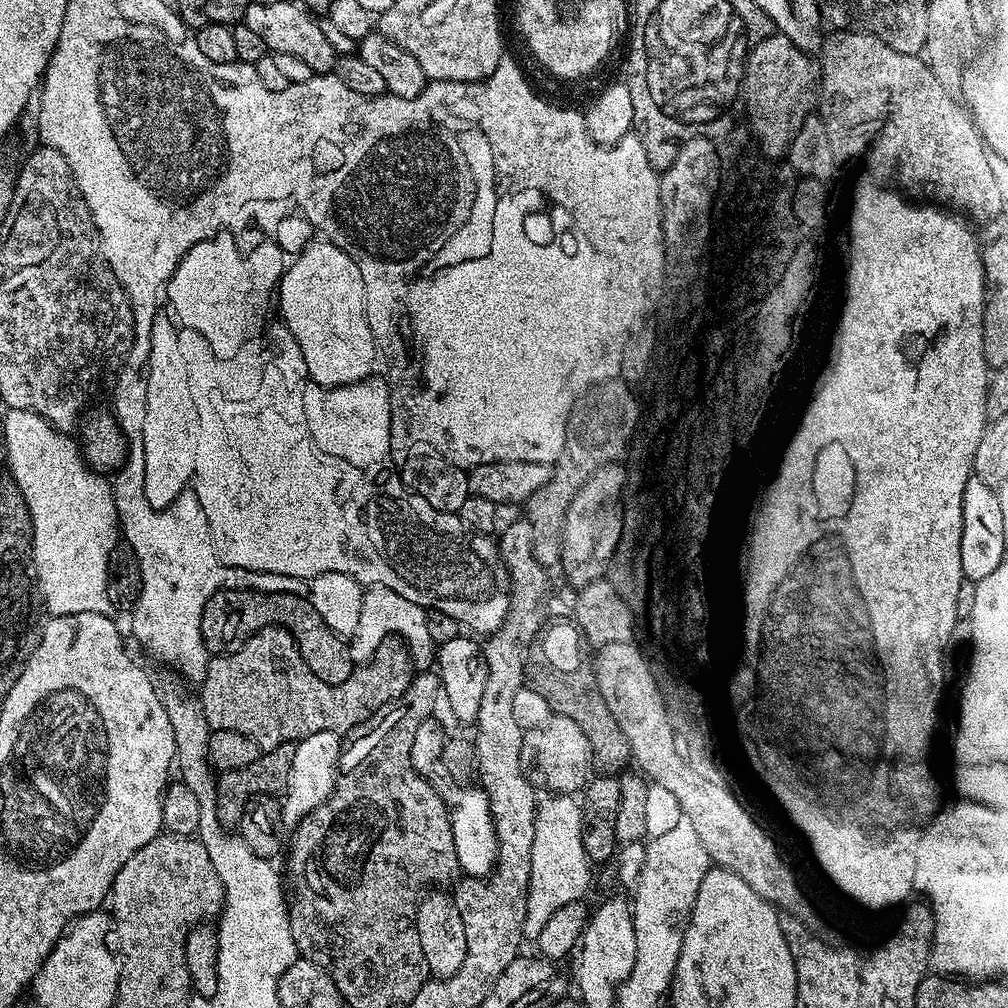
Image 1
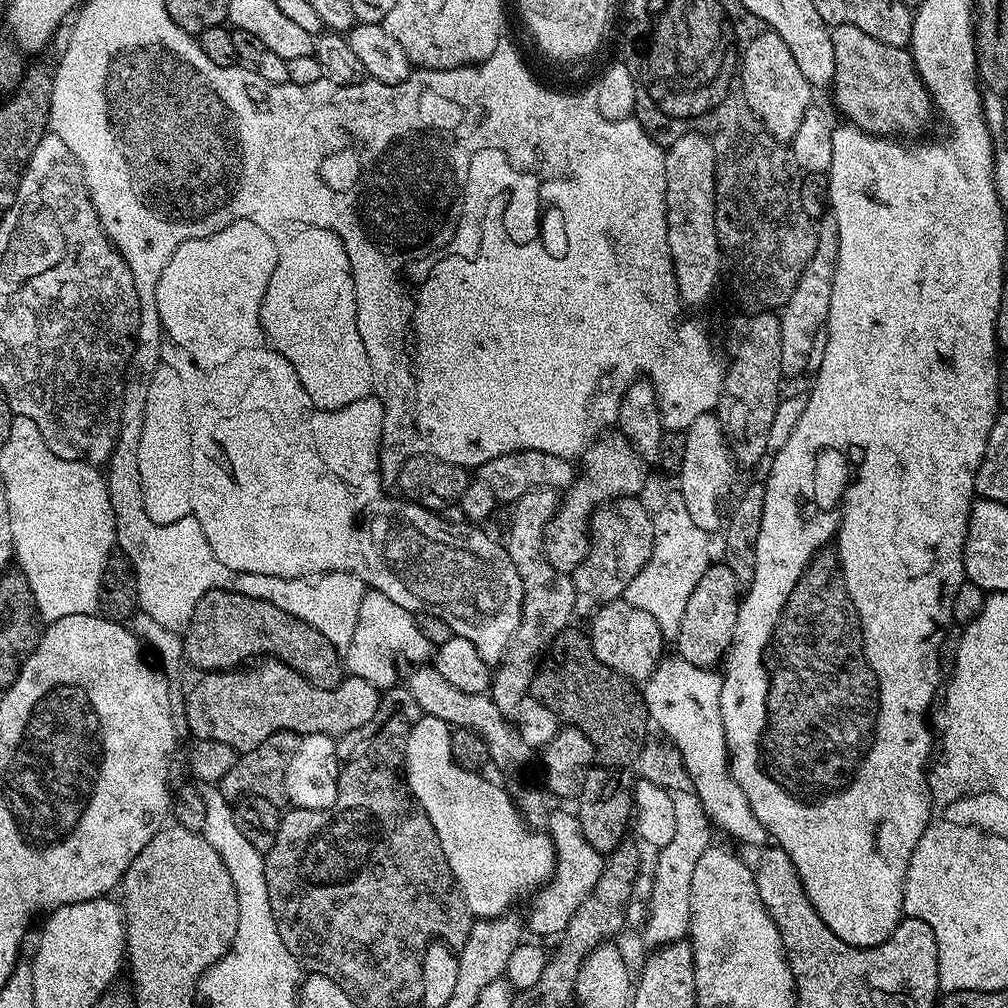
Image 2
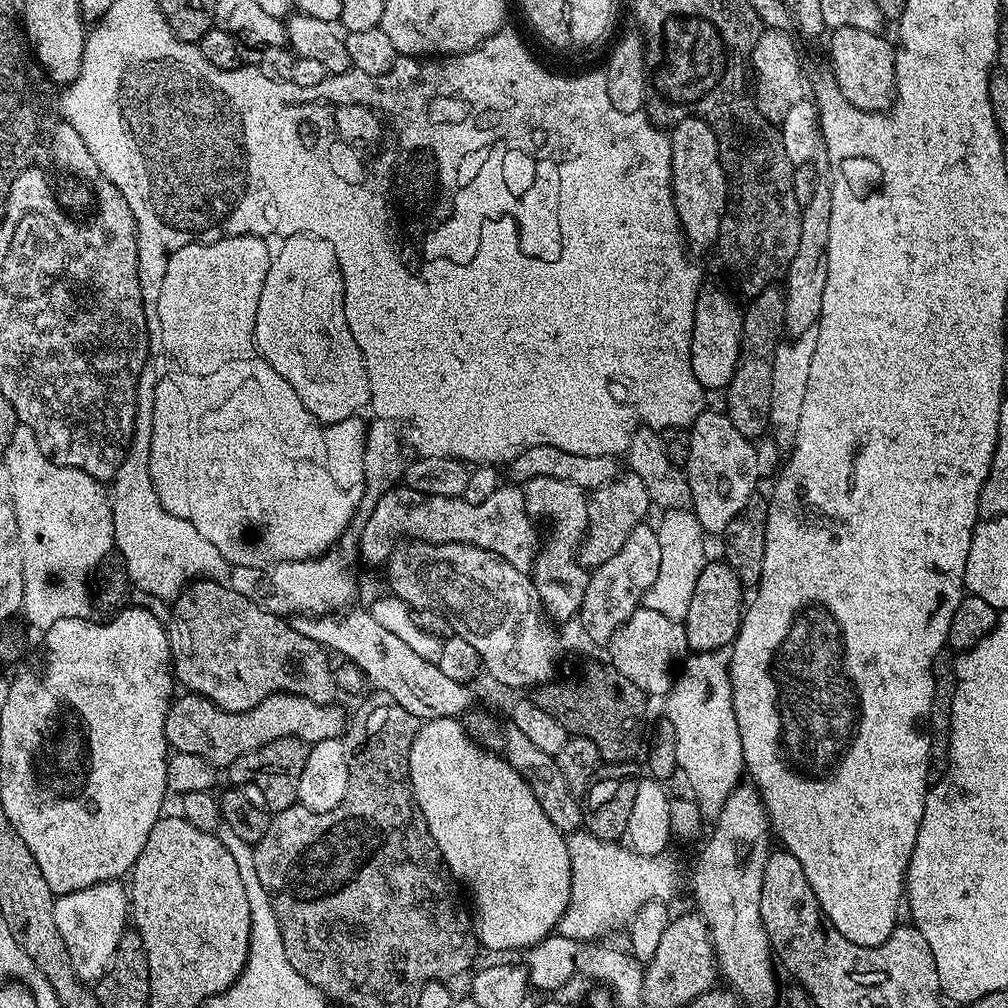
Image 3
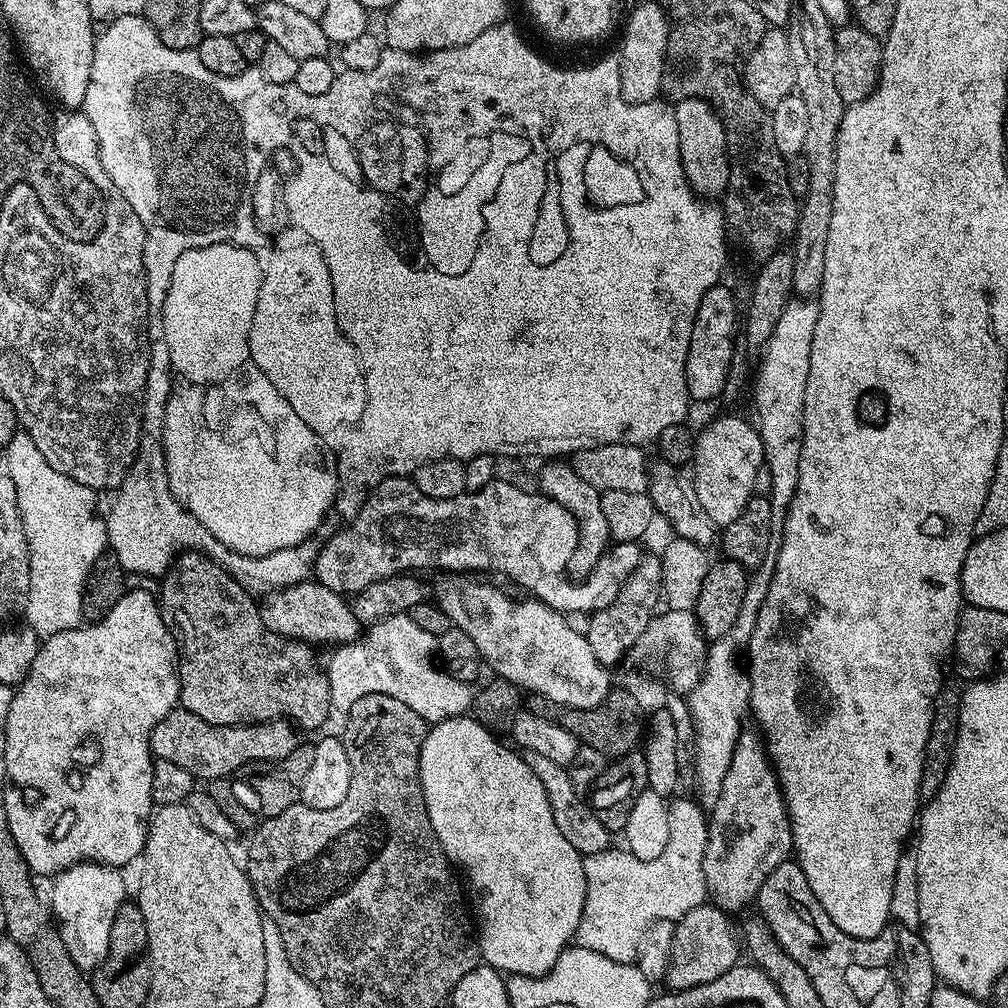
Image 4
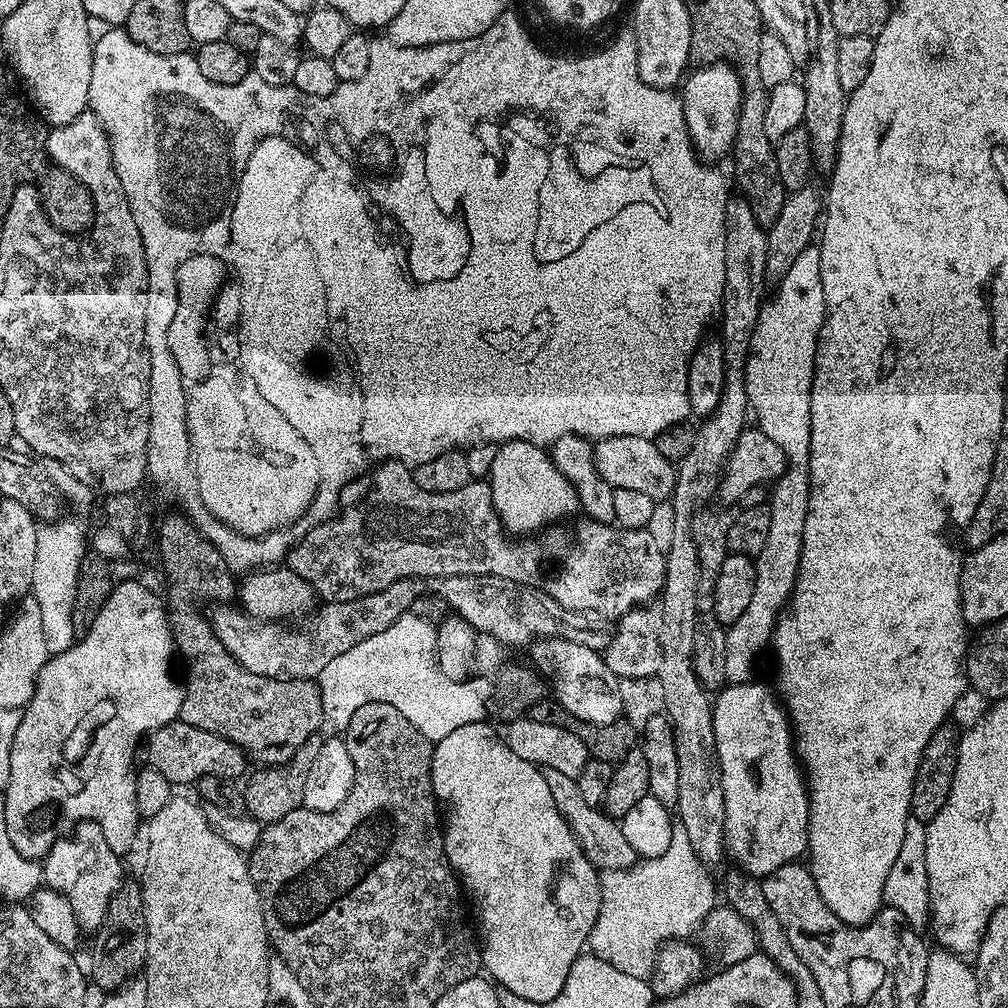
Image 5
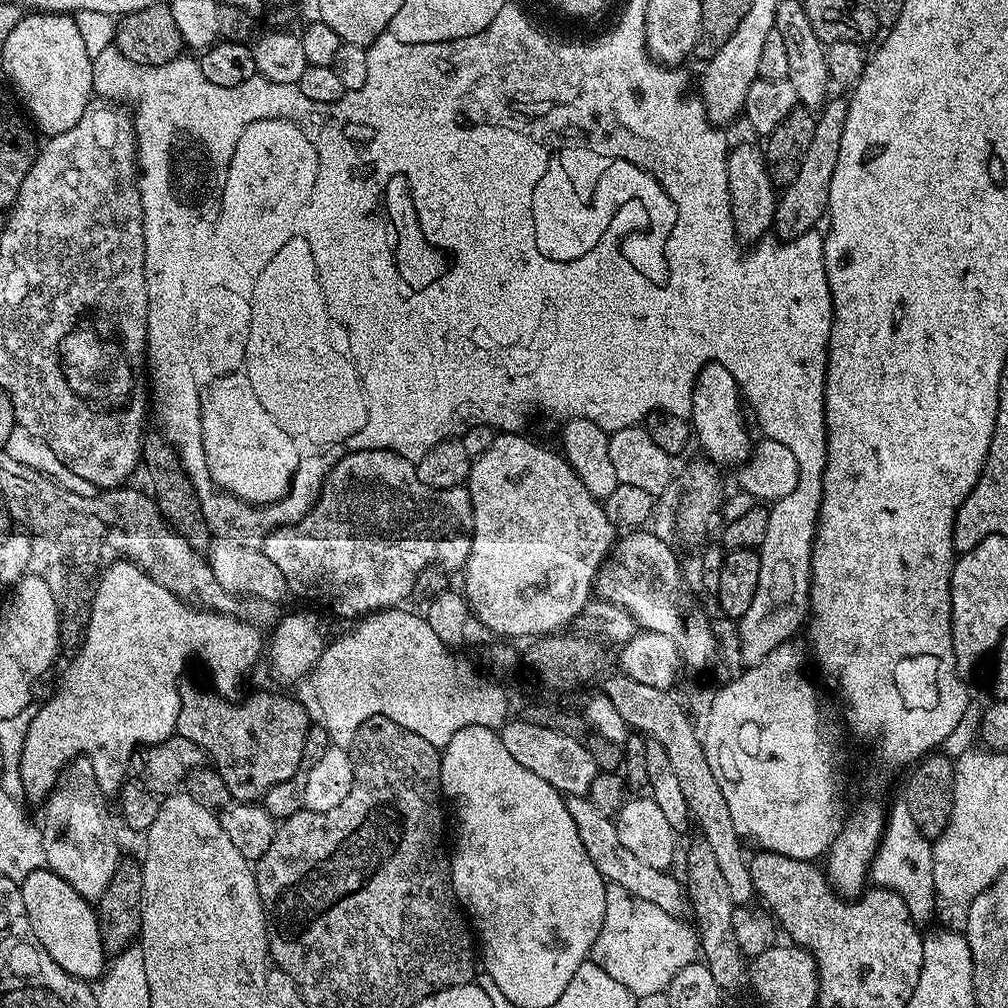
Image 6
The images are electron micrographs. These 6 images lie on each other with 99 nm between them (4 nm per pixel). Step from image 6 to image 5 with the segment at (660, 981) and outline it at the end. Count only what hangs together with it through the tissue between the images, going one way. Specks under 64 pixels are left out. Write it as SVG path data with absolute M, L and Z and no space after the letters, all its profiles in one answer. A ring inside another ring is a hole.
M673 823L670 847L666 849L666 854L653 860L641 859L630 868L600 872L600 909L594 930L588 935L587 951L610 962L610 965L625 974L640 979L651 977L660 947L668 940L691 937L699 929L704 916L717 907L718 890L712 886L712 876L708 872L711 871L694 854L694 846L690 846L686 830L680 823Z

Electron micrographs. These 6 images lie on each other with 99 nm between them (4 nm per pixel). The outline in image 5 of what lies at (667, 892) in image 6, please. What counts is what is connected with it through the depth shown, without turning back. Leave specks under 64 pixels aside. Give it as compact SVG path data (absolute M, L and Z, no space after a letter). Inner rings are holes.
M549 768L543 769L543 774L546 778L546 786L550 786L550 795L554 797L554 806L558 806L558 814L566 818L574 838L582 846L586 858L595 868L609 872L630 868L637 863L638 857L634 846L626 842L626 834L622 834L619 823L607 812L586 803L578 790L575 776L567 776Z

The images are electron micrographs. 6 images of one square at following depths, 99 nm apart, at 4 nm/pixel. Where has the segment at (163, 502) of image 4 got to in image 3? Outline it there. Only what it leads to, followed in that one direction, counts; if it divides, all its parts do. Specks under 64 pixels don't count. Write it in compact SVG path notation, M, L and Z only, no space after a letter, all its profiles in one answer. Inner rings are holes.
M151 370L140 373L140 381L136 387L136 425L132 431L132 445L128 448L122 466L118 466L115 478L110 481L112 538L115 551L119 552L121 560L124 562L124 569L128 572L131 587L133 589L141 588L148 596L161 596L162 599L171 601L184 591L189 582L203 578L216 580L223 588L232 588L238 594L242 594L242 598L251 598L251 596L264 598L266 590L260 590L262 588L260 586L261 569L232 565L221 552L214 546L210 546L210 542L206 542L206 538L202 538L202 534L198 534L194 525L167 513L159 504L150 478L152 415L154 414L154 396L157 387L157 373L156 376Z

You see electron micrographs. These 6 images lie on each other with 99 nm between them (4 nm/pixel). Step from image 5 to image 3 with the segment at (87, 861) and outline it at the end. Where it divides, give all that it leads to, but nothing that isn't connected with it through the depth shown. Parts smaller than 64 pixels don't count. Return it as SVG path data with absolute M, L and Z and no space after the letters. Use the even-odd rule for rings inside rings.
M105 882L57 895L52 905L52 913L54 914L54 926L58 926L58 934L62 934L73 962L107 961L126 931L130 905L123 883L120 885L120 882Z

